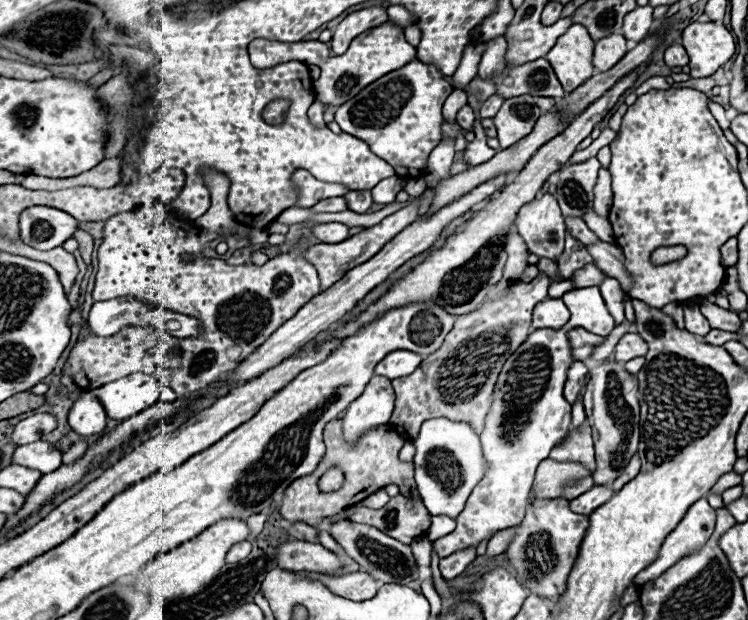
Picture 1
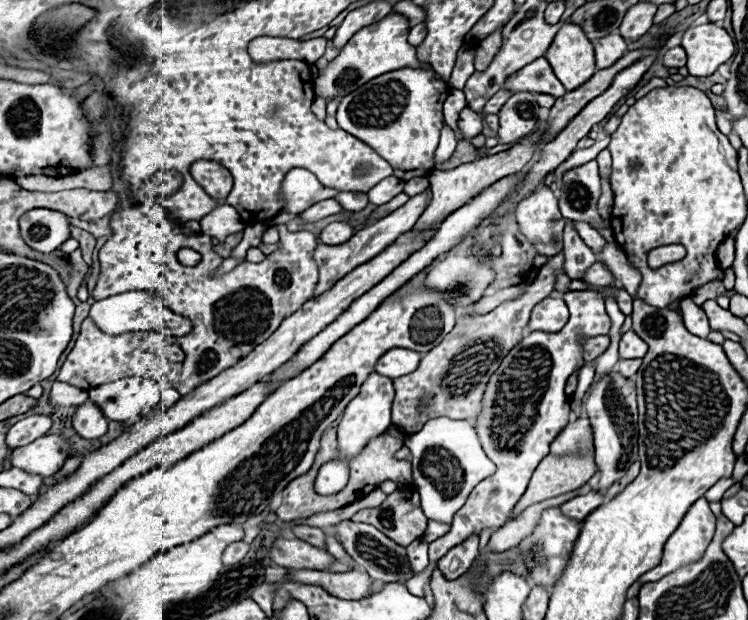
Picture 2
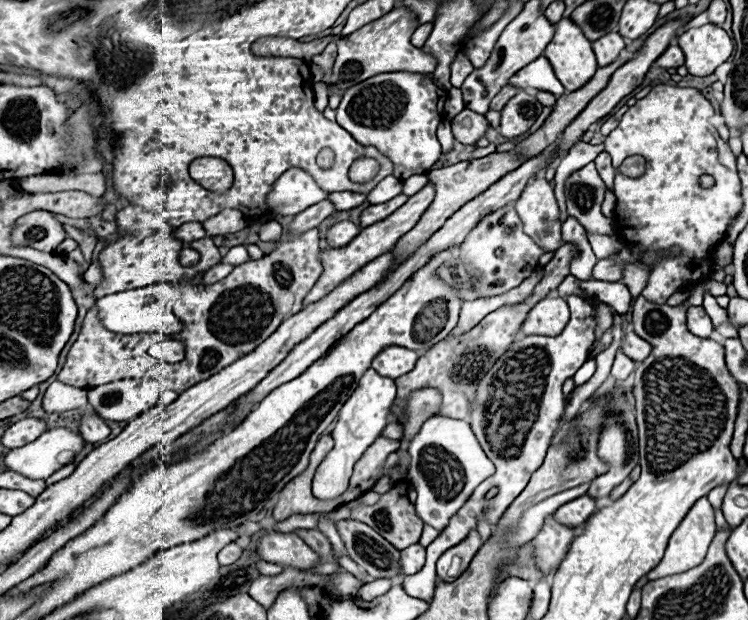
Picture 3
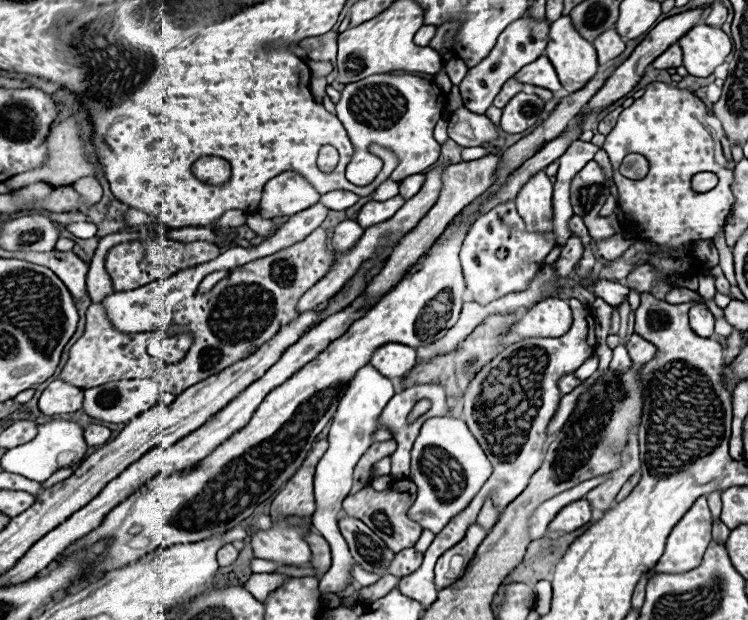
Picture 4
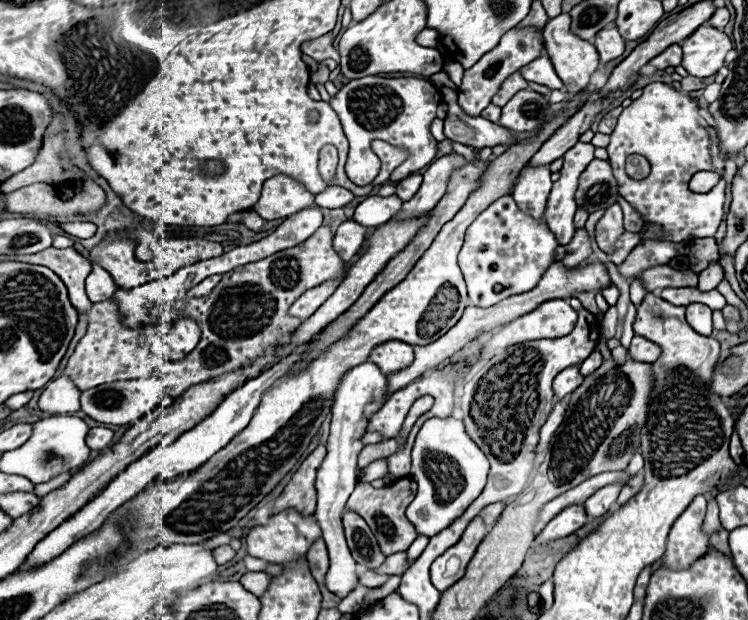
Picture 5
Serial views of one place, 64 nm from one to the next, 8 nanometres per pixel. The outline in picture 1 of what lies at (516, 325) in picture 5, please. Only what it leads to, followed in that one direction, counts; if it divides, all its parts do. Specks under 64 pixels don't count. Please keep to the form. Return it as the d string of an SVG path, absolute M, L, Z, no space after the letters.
M546 298L538 302L532 314L532 328L560 328L568 322L570 312L560 298Z

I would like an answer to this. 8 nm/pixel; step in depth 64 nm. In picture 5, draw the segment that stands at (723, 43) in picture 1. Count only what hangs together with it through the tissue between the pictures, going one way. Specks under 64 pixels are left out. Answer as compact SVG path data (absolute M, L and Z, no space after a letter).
M702 24L686 40L682 40L680 46L684 50L682 66L688 70L690 76L696 78L708 78L716 74L718 68L724 66L728 50L732 50L730 38L706 24Z

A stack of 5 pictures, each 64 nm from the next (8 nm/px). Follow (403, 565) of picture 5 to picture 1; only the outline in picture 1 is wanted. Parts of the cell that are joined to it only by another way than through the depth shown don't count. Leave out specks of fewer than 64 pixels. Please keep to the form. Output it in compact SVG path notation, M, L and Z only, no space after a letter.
M422 536L422 540L414 540L412 542L412 550L414 550L414 556L416 556L418 566L430 566L432 546L430 546L430 540L428 538Z

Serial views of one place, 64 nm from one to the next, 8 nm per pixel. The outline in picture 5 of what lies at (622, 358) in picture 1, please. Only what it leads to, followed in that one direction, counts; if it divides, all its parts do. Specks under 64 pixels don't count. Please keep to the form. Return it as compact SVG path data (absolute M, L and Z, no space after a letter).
M634 336L632 338L632 344L628 348L628 354L636 360L636 362L656 362L658 356L660 356L662 350L658 350L658 346L654 346L654 342L642 338L642 336Z

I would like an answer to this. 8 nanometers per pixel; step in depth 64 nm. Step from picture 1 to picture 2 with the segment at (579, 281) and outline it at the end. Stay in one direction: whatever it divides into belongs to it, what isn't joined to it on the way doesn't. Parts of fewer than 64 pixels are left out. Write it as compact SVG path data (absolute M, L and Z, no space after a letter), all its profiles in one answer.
M596 262L596 264L592 264L592 266L584 272L584 276L582 276L580 280L586 282L586 284L592 284L592 286L606 286L606 284L610 284L610 282L614 280L614 276L610 274L610 270L606 270L604 264Z

